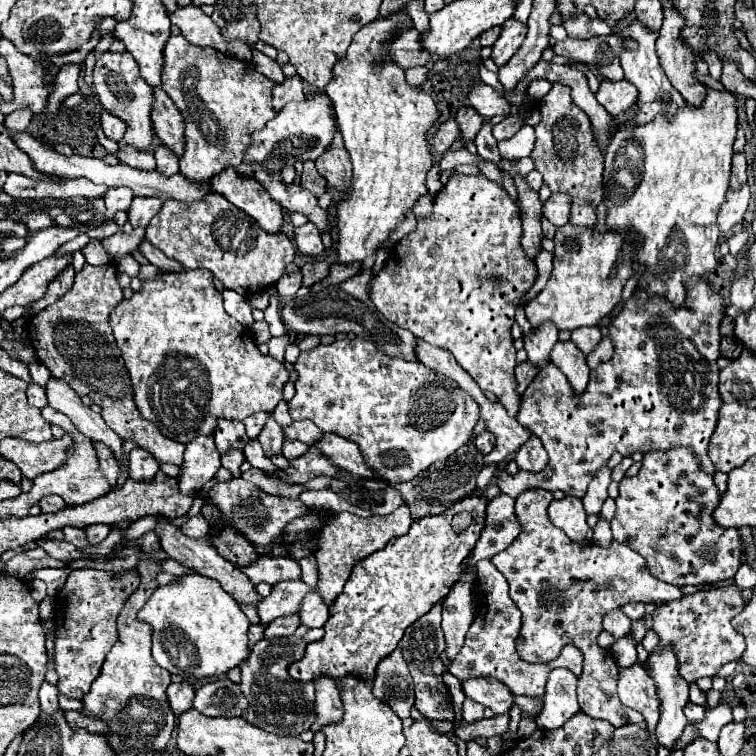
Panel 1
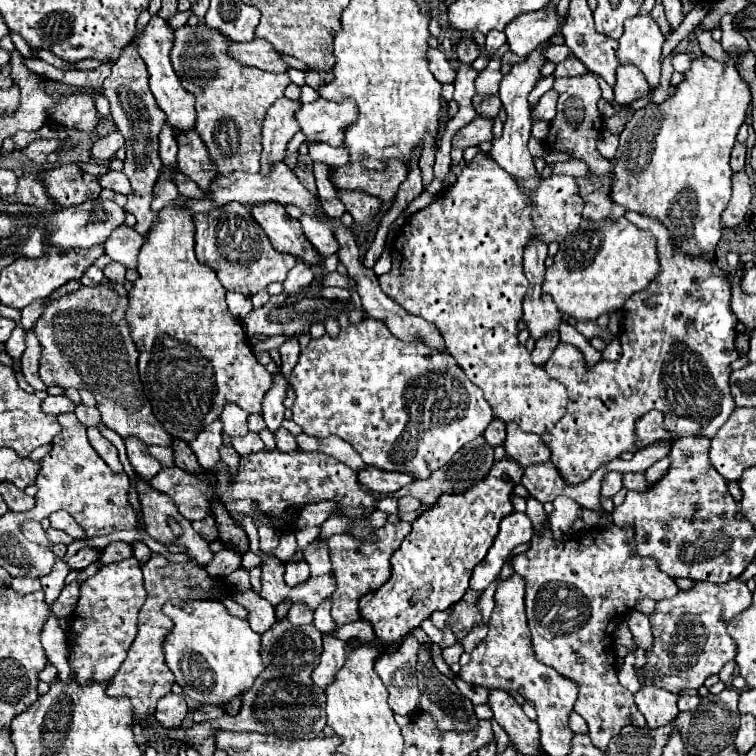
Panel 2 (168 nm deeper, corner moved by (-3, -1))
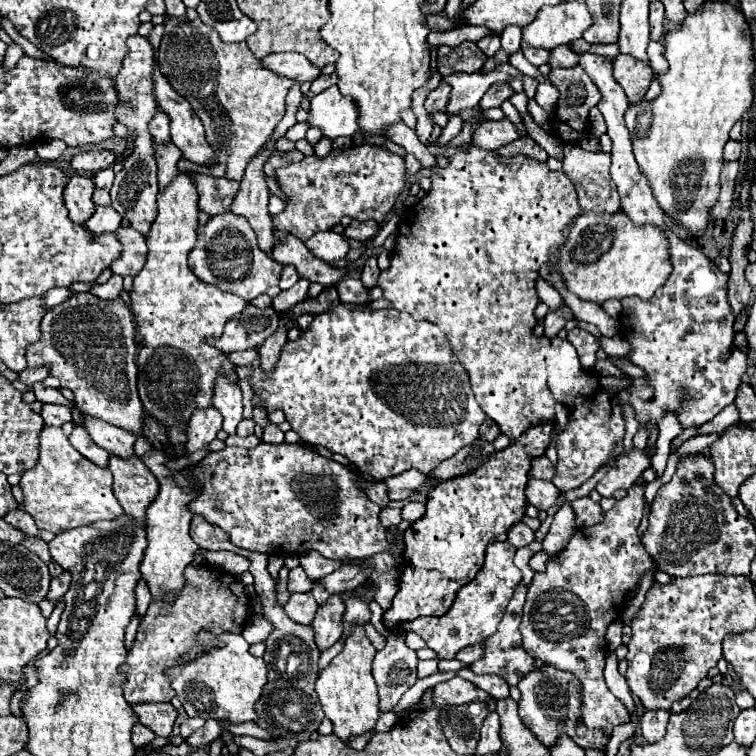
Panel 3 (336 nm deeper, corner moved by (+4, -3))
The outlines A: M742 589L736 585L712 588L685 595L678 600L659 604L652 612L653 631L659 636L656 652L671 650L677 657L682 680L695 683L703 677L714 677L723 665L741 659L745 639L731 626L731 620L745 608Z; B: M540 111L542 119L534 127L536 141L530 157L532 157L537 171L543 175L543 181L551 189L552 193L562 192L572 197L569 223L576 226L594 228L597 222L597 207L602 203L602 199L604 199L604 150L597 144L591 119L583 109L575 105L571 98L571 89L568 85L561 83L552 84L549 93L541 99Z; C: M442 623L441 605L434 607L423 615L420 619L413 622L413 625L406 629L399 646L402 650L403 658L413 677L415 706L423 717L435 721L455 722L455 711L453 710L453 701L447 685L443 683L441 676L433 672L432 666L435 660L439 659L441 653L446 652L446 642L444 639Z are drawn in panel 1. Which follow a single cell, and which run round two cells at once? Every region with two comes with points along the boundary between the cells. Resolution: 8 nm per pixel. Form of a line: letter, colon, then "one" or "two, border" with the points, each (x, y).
A: one
B: one
C: one

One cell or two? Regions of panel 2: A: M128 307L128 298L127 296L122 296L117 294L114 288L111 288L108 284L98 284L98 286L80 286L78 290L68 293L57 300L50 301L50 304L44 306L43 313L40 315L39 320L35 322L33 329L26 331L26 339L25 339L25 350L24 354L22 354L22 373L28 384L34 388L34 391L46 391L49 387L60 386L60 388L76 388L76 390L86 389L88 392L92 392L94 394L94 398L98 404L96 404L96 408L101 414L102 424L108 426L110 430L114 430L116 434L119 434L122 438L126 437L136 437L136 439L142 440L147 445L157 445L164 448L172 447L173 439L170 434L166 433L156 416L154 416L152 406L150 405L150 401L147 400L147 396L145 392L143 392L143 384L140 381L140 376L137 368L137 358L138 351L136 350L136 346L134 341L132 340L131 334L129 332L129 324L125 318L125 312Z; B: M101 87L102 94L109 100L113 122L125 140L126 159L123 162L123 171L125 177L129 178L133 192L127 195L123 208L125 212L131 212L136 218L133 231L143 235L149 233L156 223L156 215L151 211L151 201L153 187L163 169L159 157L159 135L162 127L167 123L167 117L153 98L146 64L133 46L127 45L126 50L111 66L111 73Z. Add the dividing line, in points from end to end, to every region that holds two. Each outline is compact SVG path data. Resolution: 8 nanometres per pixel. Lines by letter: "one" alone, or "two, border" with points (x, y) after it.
A: two, border (33, 329), (32, 331), (40, 347), (38, 360), (39, 378), (48, 387)
B: one

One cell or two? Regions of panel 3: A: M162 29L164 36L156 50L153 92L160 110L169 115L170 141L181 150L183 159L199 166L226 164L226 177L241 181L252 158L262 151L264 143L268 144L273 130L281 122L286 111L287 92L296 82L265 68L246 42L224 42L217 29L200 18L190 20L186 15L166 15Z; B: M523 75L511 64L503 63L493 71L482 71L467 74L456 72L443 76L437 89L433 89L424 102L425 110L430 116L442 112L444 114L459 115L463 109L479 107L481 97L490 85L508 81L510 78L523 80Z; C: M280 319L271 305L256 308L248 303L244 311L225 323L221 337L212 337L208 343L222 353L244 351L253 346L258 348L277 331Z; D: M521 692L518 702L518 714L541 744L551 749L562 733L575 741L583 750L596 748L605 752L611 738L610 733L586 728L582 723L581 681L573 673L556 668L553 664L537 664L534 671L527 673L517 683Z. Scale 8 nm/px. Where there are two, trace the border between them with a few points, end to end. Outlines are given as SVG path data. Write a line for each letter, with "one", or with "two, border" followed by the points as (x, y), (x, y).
A: two, border (157, 66), (166, 81), (186, 101), (202, 123), (205, 138), (218, 163)
B: two, border (442, 82), (450, 90), (449, 101), (446, 104), (446, 111), (448, 113)
C: one
D: one

